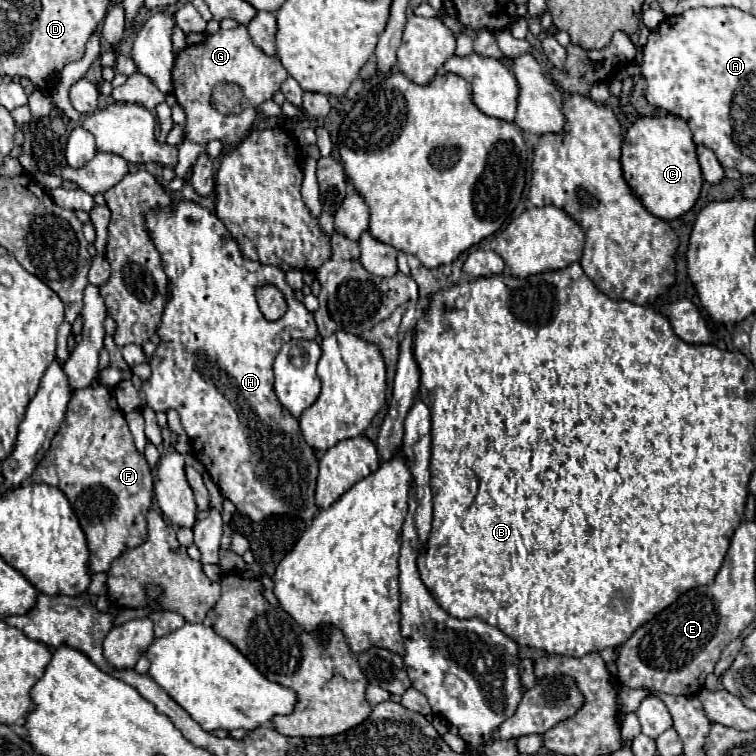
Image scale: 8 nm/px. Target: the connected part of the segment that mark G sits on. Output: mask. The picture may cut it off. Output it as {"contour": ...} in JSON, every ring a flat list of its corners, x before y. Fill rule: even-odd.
{"contour":[[238,26,232,30,218,30,212,36,206,36,200,44,190,44,182,48,174,58,174,70,172,70,172,82,174,82,174,96,178,104,182,106,186,114,184,124,184,140,208,144,210,140,220,140,224,146,238,146,248,130,252,128,252,122,256,120,258,108,262,102,270,100,282,86,282,82,288,78,288,72,280,64,278,58,266,56,262,50,258,50,246,30,246,26],[218,82,232,82,238,84,248,100,248,108,240,114,220,114,212,104,212,88]]}

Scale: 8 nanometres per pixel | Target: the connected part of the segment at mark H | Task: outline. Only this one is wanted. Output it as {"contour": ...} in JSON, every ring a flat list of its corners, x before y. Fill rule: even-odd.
{"contour":[[176,202,170,208,146,212,146,228,162,254,162,266,170,282,168,306,158,328,162,342,150,358,152,376,142,384,146,406,154,412,178,412,182,428,192,442,194,456,204,464,222,496,234,502,240,514,248,516,252,522,260,522,274,514,306,522,312,520,318,512,314,500,318,458,304,442,298,418,280,406,274,392,272,372,274,358,286,342,294,338,316,338,318,330,312,312,294,298,292,288,284,280,282,268,264,266,244,258,238,242,228,234,226,226,206,208,194,202],[262,284,276,286,288,302,286,314,276,322,268,322,256,304,254,294]]}

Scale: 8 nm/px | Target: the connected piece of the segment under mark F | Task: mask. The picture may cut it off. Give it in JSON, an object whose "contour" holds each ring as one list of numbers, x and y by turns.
{"contour":[[92,384,74,392,66,418,54,434,50,448,38,462,30,480,60,488,78,516,86,534,90,574,108,572,114,558,126,548,136,548,148,538,146,514,152,504,152,470,134,446,132,434,108,386]]}

